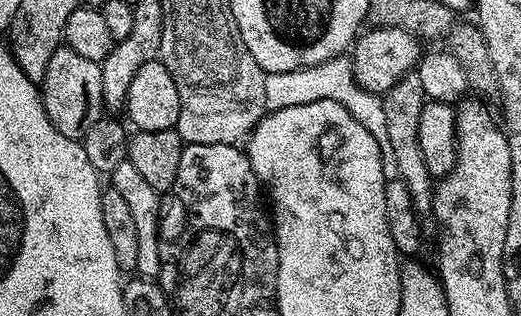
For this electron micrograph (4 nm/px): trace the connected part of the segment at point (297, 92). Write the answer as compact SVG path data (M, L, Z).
M350 55L335 56L329 62L321 62L317 66L309 66L301 70L267 73L265 106L268 113L289 110L289 106L309 106L309 102L321 102L322 100L341 102L341 106L345 106L345 110L349 110L349 114L353 114L353 118L361 122L363 131L373 134L381 150L383 171L388 174L397 173L397 158L393 155L393 145L389 142L389 129L385 127L383 96L360 86L355 77L355 61Z

